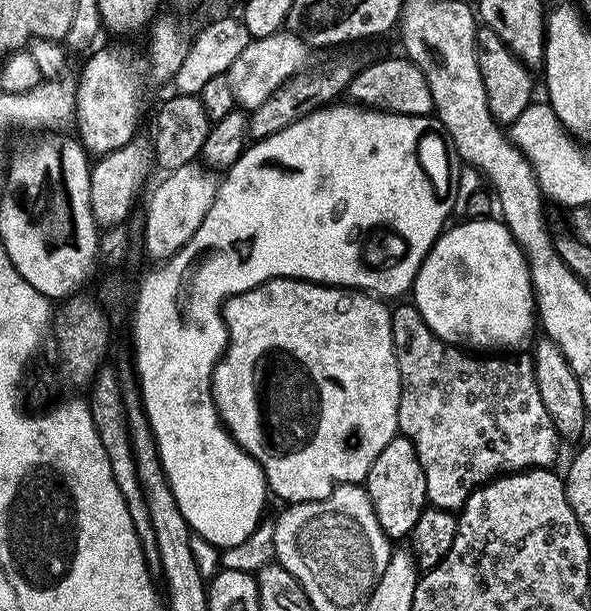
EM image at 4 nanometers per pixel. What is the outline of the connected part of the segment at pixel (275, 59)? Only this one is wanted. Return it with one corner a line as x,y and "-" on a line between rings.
280,32
264,38
253,38
250,44
233,60
226,72
227,83
235,97
236,107
250,112
261,108
269,96
273,96
296,74
306,71
309,47
295,32

